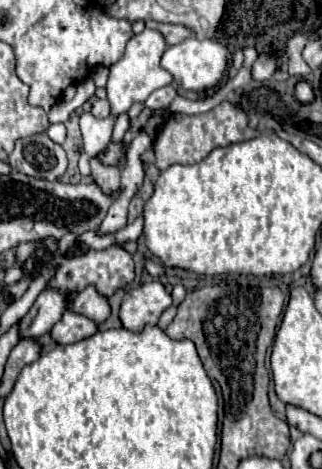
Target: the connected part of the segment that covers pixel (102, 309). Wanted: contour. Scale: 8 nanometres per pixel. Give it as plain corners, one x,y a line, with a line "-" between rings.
88,285
86,289
82,289
76,295
76,299
70,303
70,309
80,315
86,315
88,319
92,319
96,323
104,323
110,317
108,299
104,295
100,295
94,285

